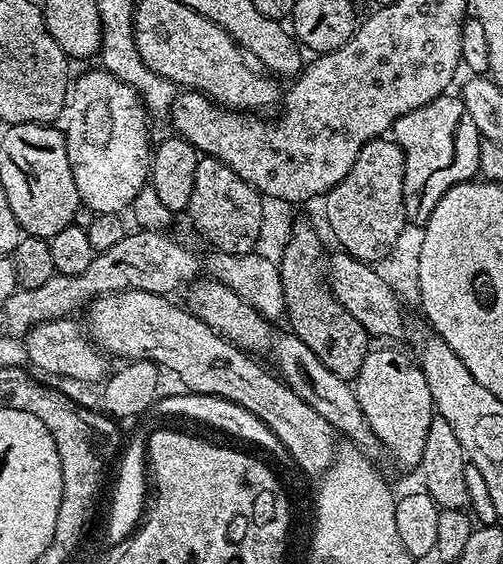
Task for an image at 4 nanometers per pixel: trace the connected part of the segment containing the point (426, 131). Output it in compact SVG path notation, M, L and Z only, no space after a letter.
M456 94L440 95L435 101L415 109L411 113L403 113L394 121L391 138L405 152L405 172L403 173L403 209L406 220L410 224L423 225L431 217L435 205L451 189L460 183L468 183L478 174L480 165L480 149L483 144L481 134L475 129L475 121L471 121L471 113L467 113L465 103Z

